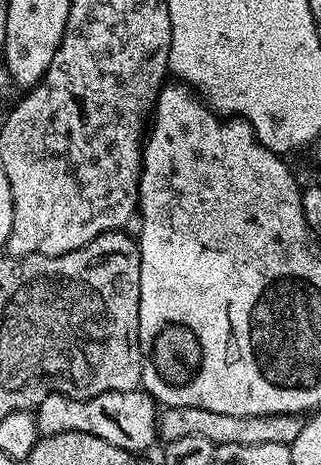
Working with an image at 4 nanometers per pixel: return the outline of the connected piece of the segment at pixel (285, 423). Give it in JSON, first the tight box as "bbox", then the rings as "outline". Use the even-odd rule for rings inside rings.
{"bbox":[158,406,305,446],"outline":[[[170,406],[161,409],[158,414],[158,434],[165,443],[174,440],[183,440],[186,436],[202,436],[205,440],[210,440],[213,446],[221,446],[222,444],[282,444],[283,446],[291,446],[294,440],[298,440],[298,432],[302,432],[305,419],[299,414],[271,414],[270,416],[222,416],[222,412],[209,412],[206,408],[186,408],[185,406]]]}

